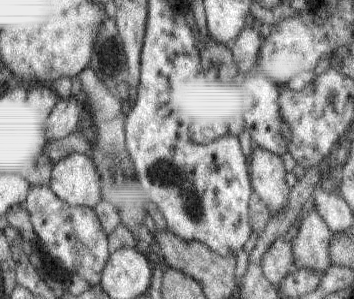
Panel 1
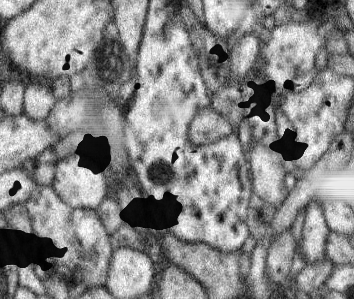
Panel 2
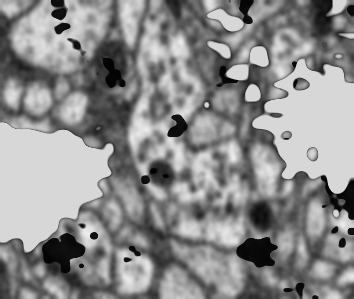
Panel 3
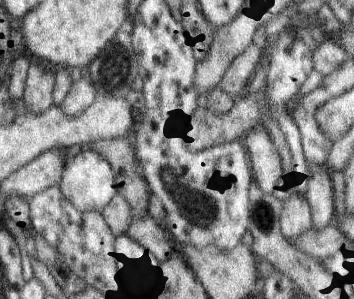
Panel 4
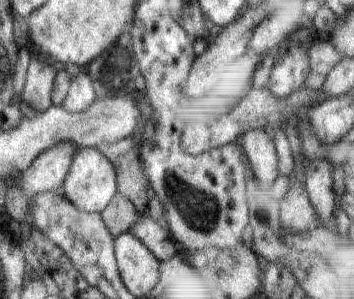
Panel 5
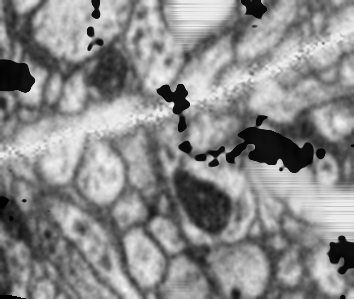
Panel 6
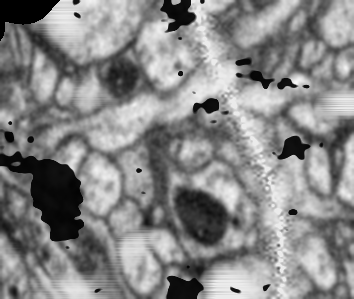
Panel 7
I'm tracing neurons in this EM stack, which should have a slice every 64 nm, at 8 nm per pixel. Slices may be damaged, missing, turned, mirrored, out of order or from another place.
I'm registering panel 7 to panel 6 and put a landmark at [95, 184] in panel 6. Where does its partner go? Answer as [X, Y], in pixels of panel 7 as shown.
[89, 196]

